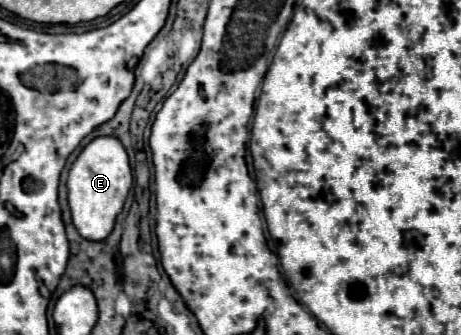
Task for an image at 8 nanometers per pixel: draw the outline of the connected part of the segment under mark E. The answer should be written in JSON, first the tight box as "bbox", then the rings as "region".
{"bbox":[67,136,133,242],"region":[[[115,136],[95,138],[83,148],[83,152],[77,156],[75,164],[69,170],[67,194],[69,194],[73,226],[85,240],[101,242],[111,234],[115,218],[123,210],[131,184],[133,184],[133,174],[129,166],[129,156],[123,144],[115,140]]]}

